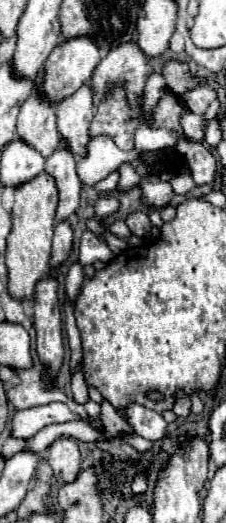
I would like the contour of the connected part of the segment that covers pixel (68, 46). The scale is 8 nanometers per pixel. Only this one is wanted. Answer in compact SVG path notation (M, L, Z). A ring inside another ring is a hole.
M79 36L79 38L69 38L69 40L59 42L45 62L41 92L45 96L49 96L49 100L53 100L53 102L61 102L65 96L73 94L75 90L79 90L79 86L83 86L85 82L91 80L91 74L99 62L101 62L101 50L99 50L99 44L95 42L95 38Z

